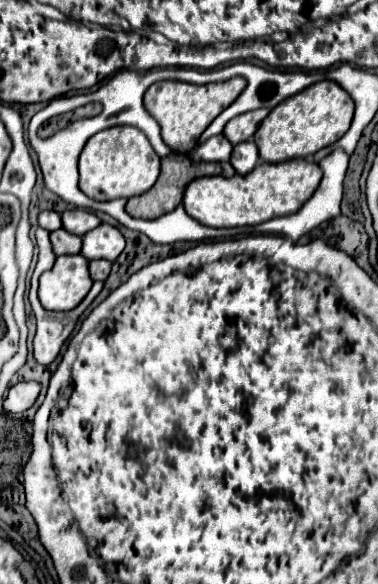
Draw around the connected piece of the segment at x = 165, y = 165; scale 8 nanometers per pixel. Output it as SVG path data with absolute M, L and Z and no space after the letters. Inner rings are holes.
M172 152L170 156L162 158L162 172L160 172L156 184L148 192L144 192L144 196L134 196L132 200L128 200L126 212L130 216L134 216L134 218L158 218L164 212L172 212L182 202L184 188L192 180L196 180L200 176L214 176L214 174L224 174L224 164L220 164L220 162L200 162L200 164L194 164L188 156Z

